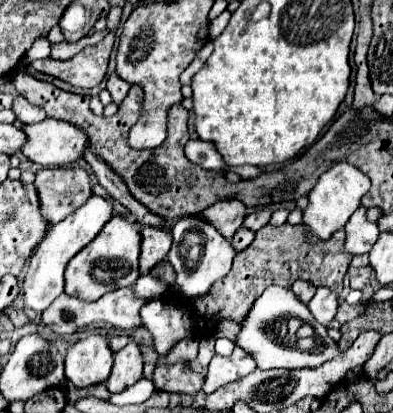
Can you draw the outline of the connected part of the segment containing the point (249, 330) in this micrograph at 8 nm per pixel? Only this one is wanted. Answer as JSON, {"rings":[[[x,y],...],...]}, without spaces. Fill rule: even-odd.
{"rings":[[[271,285],[267,287],[251,305],[249,313],[245,315],[239,333],[235,335],[233,343],[241,349],[245,349],[247,355],[251,355],[257,363],[259,369],[269,371],[269,369],[301,369],[301,367],[317,367],[329,361],[329,357],[335,357],[341,353],[339,345],[333,343],[333,339],[327,335],[327,329],[315,321],[307,305],[303,304],[291,289]],[[289,317],[299,317],[303,323],[308,323],[315,329],[313,337],[313,347],[301,349],[299,339],[287,331],[287,321]]]}

